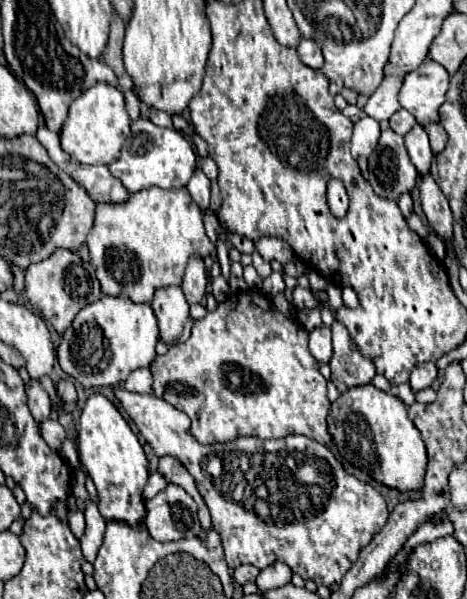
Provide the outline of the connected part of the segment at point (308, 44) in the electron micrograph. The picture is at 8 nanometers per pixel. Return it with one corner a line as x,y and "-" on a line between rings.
302,38
296,50
298,50
298,54
300,54
300,60
302,60
308,68
314,68
314,70
320,70
320,68
322,68
322,64
324,64
322,50
320,50
320,46
318,46
314,40

